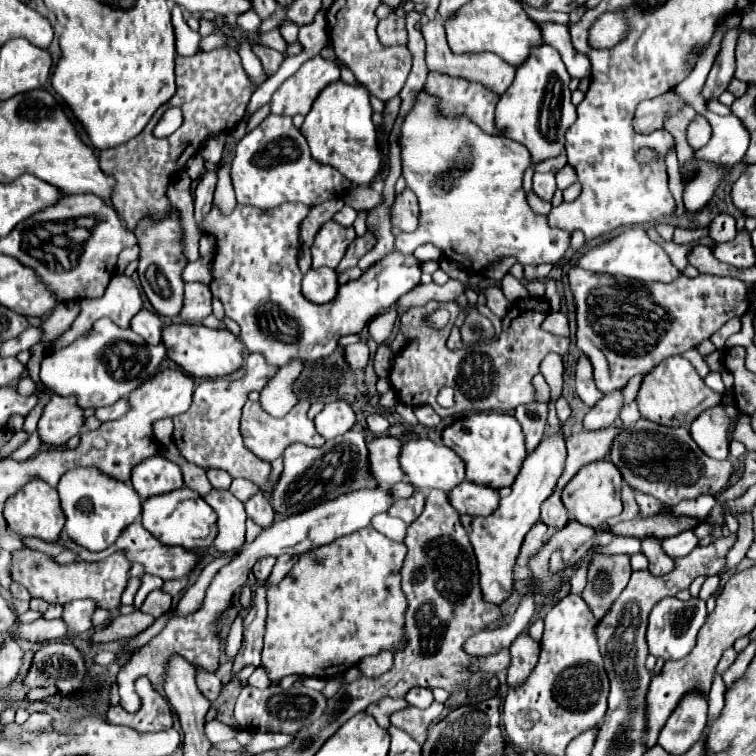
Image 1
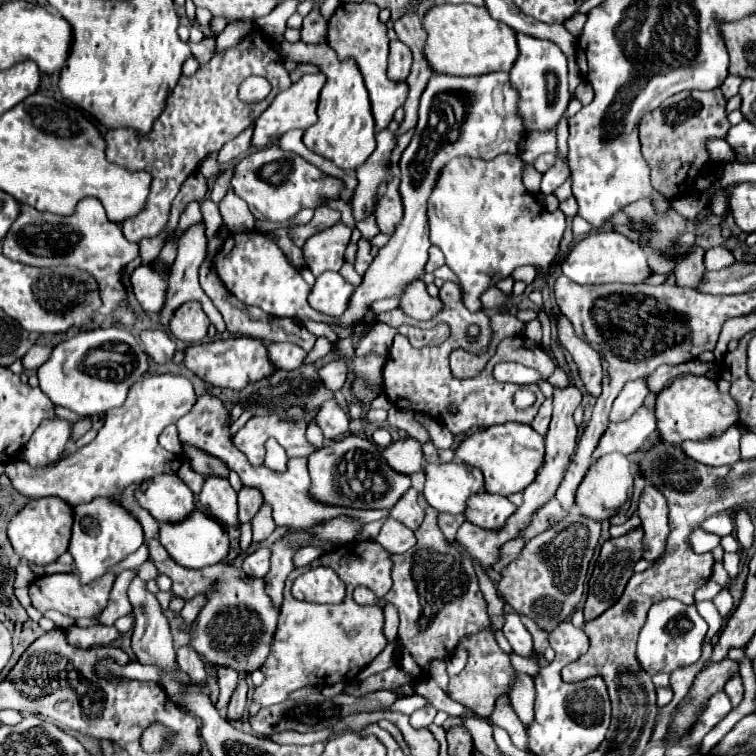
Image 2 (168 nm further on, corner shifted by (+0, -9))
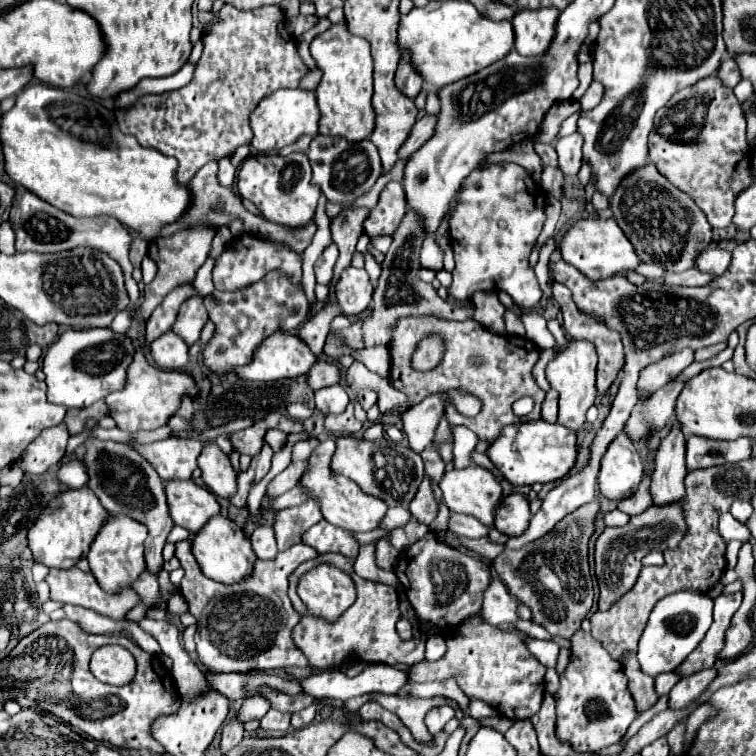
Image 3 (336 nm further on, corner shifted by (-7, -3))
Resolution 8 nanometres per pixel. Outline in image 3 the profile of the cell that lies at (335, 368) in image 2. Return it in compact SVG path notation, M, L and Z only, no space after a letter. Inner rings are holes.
M317 361L307 373L307 383L311 389L321 389L321 387L339 383L339 377L341 377L341 371L337 369L337 365L327 361Z

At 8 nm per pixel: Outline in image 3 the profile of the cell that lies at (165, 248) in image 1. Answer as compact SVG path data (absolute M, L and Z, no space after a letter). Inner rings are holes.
M145 257L143 263L141 263L141 269L143 269L143 283L145 283L145 285L151 283L153 277L155 277L155 273L157 273L157 265L155 265L155 261L149 259L149 257Z

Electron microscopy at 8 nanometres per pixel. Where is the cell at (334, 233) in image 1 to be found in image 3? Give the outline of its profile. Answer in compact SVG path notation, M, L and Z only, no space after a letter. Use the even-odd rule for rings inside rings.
M335 243L329 245L329 247L323 251L323 255L321 255L321 257L317 259L317 263L315 263L315 279L317 279L317 283L329 285L329 281L331 281L331 277L333 277L333 265L335 265L337 257L339 257L339 251L337 251Z

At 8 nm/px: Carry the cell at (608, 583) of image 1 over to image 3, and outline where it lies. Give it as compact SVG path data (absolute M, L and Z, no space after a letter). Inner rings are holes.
M683 499L669 503L667 507L651 505L647 511L629 519L623 527L605 527L605 531L595 541L595 577L599 583L599 611L607 611L621 595L625 595L637 581L641 573L641 559L651 551L675 549L683 535L687 533L687 523L683 515Z

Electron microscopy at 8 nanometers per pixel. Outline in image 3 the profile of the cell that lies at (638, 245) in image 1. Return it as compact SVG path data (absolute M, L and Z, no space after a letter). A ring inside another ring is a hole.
M587 217L577 219L563 239L559 241L559 251L567 263L577 267L581 273L585 273L589 279L599 281L605 277L611 277L625 269L635 269L639 265L639 257L635 255L633 245L623 235L615 219L599 219L599 217Z

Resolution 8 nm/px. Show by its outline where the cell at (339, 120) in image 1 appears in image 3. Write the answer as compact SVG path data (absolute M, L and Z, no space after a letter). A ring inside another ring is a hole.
M335 23L325 33L317 35L309 45L315 65L323 71L321 83L315 91L317 105L321 111L319 133L321 135L341 135L351 143L367 139L375 127L375 111L371 107L373 95L373 59L369 53L369 43L363 37L351 35L347 25Z

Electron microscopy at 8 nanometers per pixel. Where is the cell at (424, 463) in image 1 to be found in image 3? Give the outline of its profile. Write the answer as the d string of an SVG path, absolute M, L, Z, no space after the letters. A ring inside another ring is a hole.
M479 465L465 467L465 469L451 469L443 475L443 479L439 483L439 489L443 491L443 503L451 511L471 515L471 517L479 519L483 525L493 527L495 511L497 511L497 507L503 499L503 489L501 489L501 483L497 481L497 477L491 471L487 471Z

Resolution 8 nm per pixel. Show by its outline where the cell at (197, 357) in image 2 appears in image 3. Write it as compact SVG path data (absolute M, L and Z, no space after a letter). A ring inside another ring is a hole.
M277 331L261 343L249 365L235 369L235 375L247 381L279 381L305 375L315 361L317 355L311 355L297 335Z

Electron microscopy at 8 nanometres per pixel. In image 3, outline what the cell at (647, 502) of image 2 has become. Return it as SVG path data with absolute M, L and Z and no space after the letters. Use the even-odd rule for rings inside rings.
M673 419L673 427L669 431L669 435L661 441L659 449L657 449L657 457L655 457L655 473L651 479L651 495L653 495L653 503L655 505L667 505L673 501L683 499L685 495L685 485L683 479L687 475L687 467L685 467L685 435L679 427L679 421Z

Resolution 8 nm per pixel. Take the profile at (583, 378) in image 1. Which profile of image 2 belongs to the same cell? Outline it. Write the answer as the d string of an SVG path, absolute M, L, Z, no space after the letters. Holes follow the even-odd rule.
M566 317L560 319L558 337L560 337L560 343L572 355L572 359L574 359L574 363L578 367L578 375L580 375L586 391L592 397L598 397L600 395L600 383L602 383L602 361L600 361L600 355L586 341L580 341L574 335L574 329L568 323Z

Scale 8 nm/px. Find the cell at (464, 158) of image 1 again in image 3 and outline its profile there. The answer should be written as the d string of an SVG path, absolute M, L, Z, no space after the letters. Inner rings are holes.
M515 163L489 165L465 177L449 229L455 253L453 283L449 287L453 299L467 301L475 291L505 291L519 307L531 309L541 301L543 291L529 265L529 255L545 223L547 197L537 185L527 187L527 177L527 171Z

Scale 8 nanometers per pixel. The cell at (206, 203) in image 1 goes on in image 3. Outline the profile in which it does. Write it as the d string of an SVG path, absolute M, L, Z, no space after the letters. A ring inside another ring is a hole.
M183 285L183 287L177 287L175 291L171 291L167 295L167 299L153 311L151 319L147 321L147 327L145 327L145 343L143 347L149 349L149 343L155 341L159 335L167 333L171 329L171 325L175 323L175 315L179 311L179 305L187 299L195 295L195 289L193 285Z

